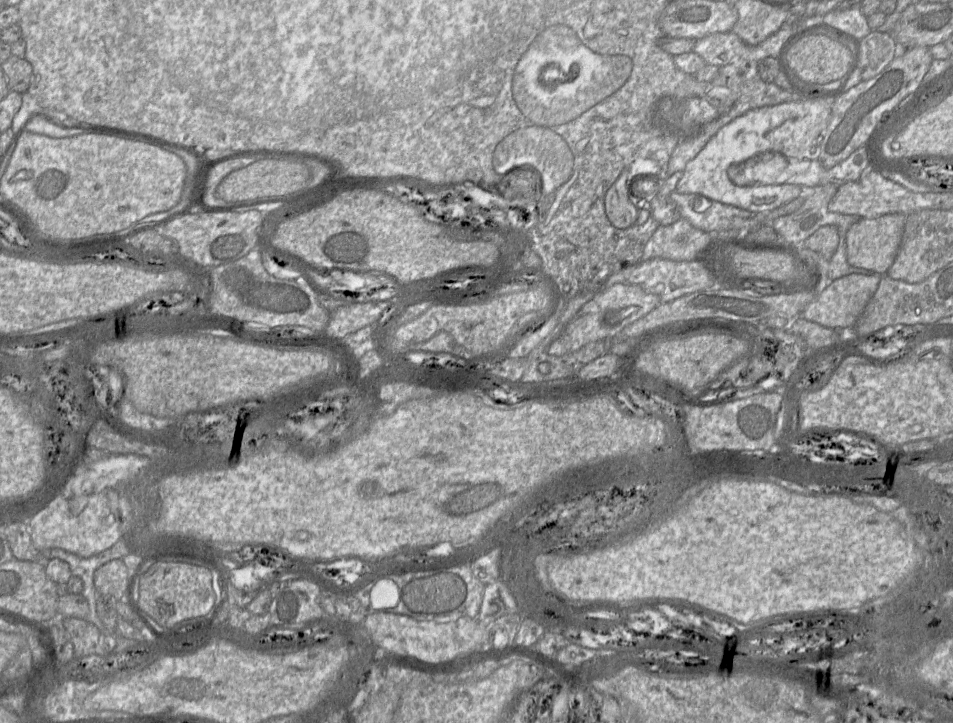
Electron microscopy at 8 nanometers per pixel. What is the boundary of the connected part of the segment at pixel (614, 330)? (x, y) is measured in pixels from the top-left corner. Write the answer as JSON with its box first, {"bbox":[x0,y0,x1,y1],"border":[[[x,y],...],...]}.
{"bbox":[548,283,660,356],"border":[[[616,283],[602,288],[587,302],[566,325],[562,334],[548,348],[552,356],[562,356],[579,350],[584,345],[616,337],[626,326],[642,318],[660,305],[660,298],[645,292],[637,285]]]}

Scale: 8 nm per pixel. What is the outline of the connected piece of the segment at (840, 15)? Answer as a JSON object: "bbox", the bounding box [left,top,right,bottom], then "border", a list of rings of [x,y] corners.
{"bbox":[820,7,871,45],"border":[[[860,7],[834,9],[820,20],[833,26],[834,30],[859,45],[860,40],[871,32],[867,24],[867,18],[861,13]]]}

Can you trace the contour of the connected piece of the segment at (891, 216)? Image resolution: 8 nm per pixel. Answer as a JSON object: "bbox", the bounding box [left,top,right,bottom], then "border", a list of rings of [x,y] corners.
{"bbox":[846,213,906,273],"border":[[[888,213],[872,219],[858,219],[846,233],[847,262],[869,273],[887,272],[899,252],[905,221],[906,215],[902,213]]]}

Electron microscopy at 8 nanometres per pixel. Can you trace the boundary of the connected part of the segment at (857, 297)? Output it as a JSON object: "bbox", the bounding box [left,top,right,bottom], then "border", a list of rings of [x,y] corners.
{"bbox":[801,274,881,328],"border":[[[850,274],[840,277],[829,284],[816,298],[806,306],[801,316],[827,328],[845,328],[853,326],[868,301],[875,293],[881,274]]]}

